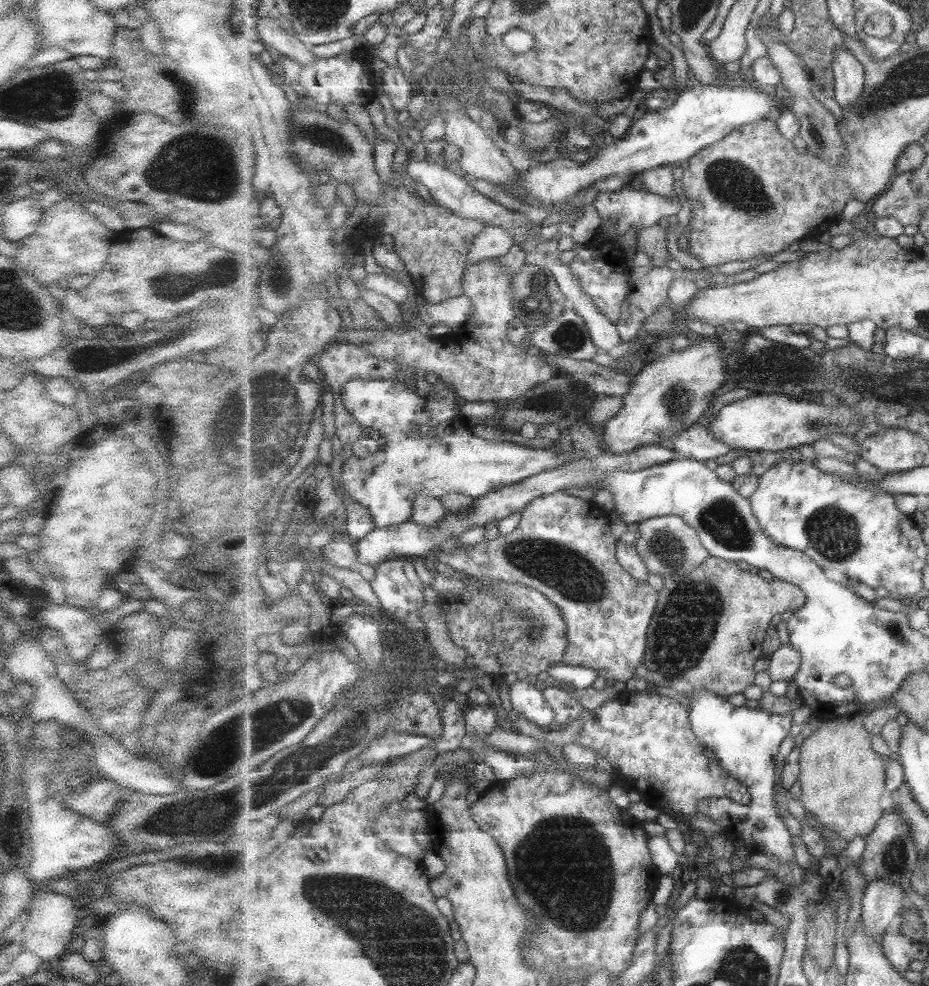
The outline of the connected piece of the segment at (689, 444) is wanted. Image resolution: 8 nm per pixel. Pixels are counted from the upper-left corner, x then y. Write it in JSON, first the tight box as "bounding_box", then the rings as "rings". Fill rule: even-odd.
{"bounding_box":[662,424,732,461],"rings":[[[695,424],[689,431],[662,443],[665,448],[675,452],[675,459],[697,459],[708,461],[729,454],[732,448],[719,442],[707,426]]]}

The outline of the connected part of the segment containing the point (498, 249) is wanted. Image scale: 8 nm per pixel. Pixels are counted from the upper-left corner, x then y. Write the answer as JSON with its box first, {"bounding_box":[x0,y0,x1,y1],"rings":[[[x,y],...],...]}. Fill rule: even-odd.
{"bounding_box":[467,225,515,268],"rings":[[[491,225],[486,226],[469,247],[467,268],[473,264],[479,264],[483,260],[509,254],[515,243],[513,235],[508,230]]]}

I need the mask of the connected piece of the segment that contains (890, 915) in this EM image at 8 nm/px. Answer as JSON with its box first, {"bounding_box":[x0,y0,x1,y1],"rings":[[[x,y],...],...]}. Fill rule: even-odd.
{"bounding_box":[862,878,905,946],"rings":[[[878,878],[865,888],[862,898],[862,922],[867,935],[881,946],[891,922],[899,919],[903,910],[905,888]]]}

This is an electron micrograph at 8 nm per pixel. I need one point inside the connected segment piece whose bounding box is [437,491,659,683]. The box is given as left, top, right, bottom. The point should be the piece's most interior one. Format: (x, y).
(563, 547)

